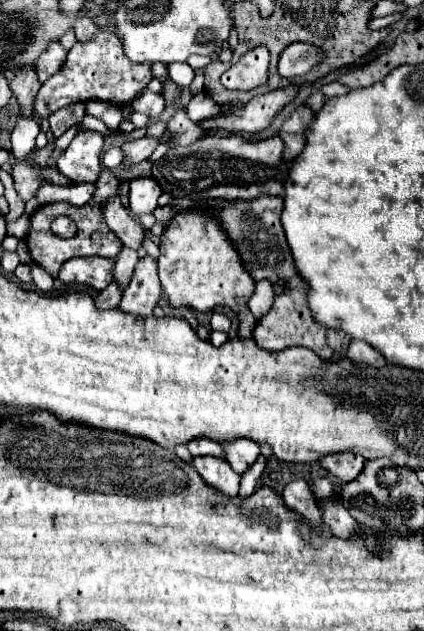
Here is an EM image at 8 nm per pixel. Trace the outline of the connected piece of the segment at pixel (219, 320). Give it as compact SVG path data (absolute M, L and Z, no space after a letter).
M214 314L210 324L212 324L212 330L222 330L222 332L230 332L230 326L232 326L232 322L226 314Z

